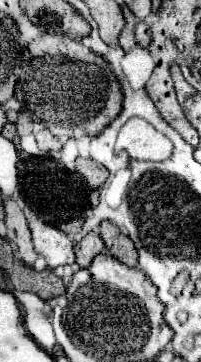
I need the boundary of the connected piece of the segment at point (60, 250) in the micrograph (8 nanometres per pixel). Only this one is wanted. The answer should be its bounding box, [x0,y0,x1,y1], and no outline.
[29,219,75,269]

